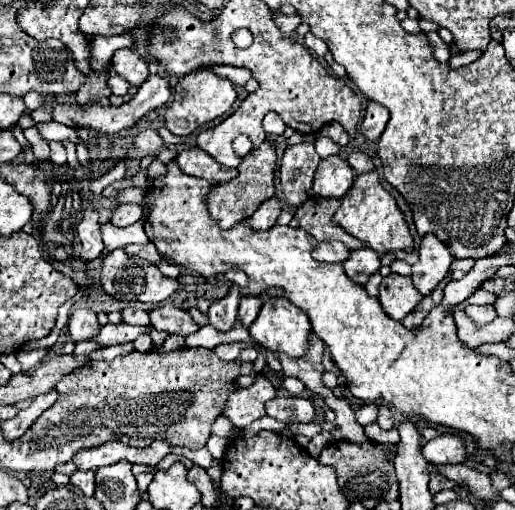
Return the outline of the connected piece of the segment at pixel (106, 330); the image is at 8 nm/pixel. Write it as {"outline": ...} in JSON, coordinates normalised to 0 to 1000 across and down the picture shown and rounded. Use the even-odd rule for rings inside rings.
{"outline":[[[229,633],[229,637],[202,637],[190,645],[190,653],[175,665],[179,673],[214,680],[214,676],[233,676],[245,669],[260,669],[272,653],[283,653],[280,641],[264,641],[264,637],[245,637],[245,633]]]}

